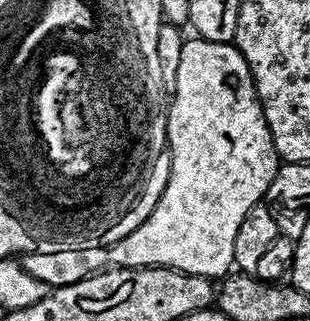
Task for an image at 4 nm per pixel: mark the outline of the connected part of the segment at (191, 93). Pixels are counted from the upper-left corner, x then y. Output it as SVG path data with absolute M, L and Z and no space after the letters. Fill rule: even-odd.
M185 38L182 58L178 60L176 90L171 92L168 104L168 150L172 154L169 180L154 211L142 225L111 247L25 255L22 265L26 273L38 277L48 289L86 279L95 271L105 270L109 264L113 267L172 267L186 275L227 276L234 267L234 237L238 237L238 225L242 225L242 217L250 213L252 206L267 196L268 187L282 166L252 84L250 69L232 43Z

